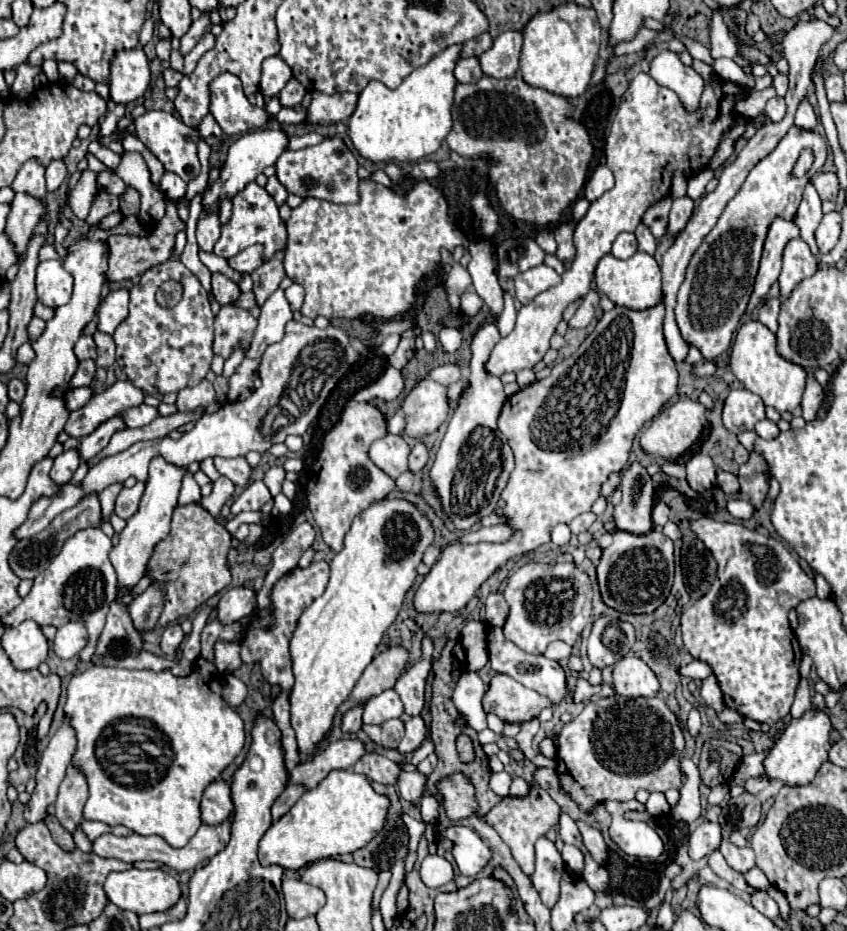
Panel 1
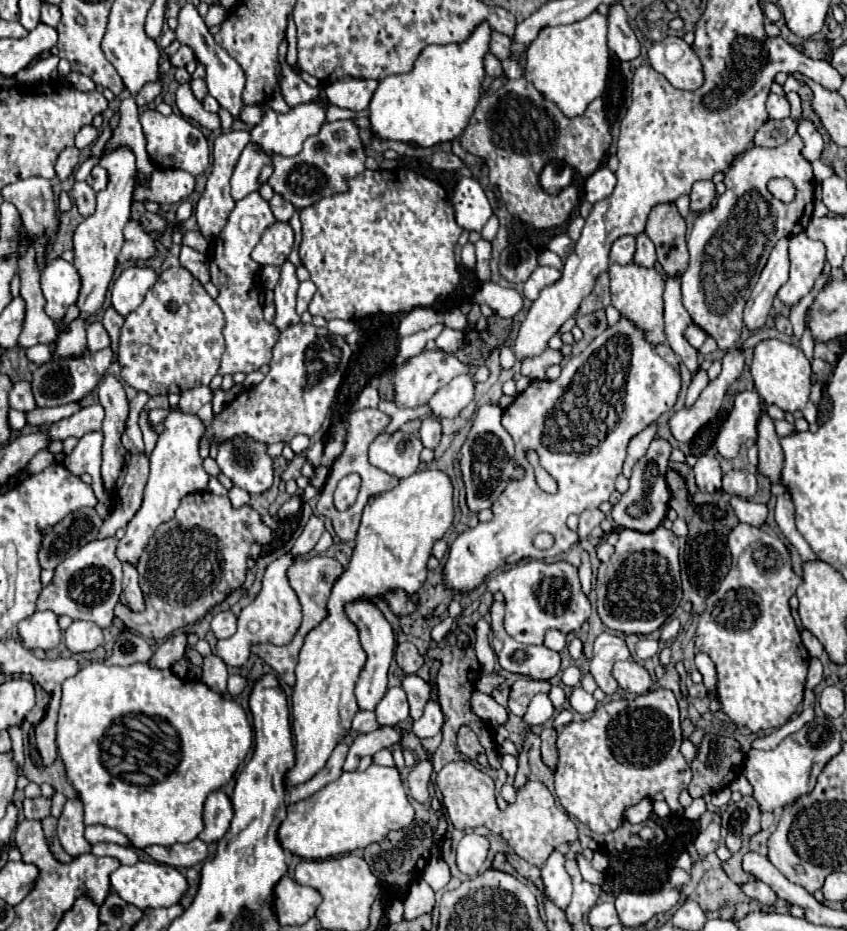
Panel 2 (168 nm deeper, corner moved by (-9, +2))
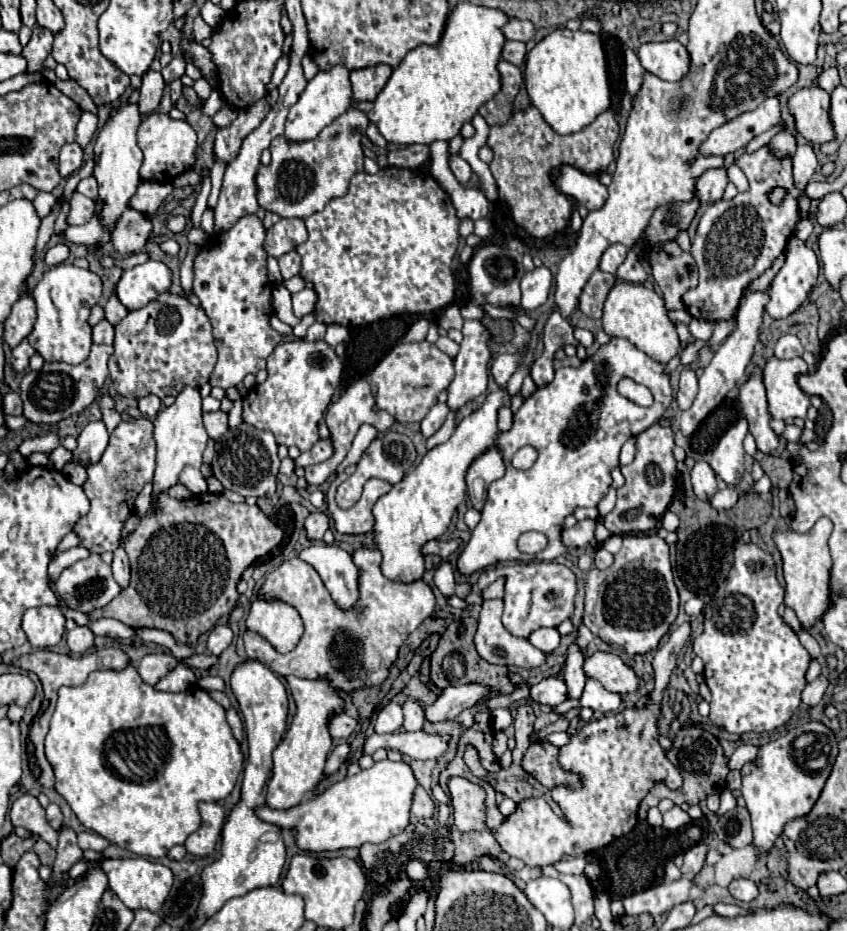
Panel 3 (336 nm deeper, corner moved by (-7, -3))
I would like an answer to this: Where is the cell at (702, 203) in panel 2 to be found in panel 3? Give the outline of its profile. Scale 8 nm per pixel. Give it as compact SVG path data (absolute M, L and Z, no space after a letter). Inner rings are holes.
M711 168L707 172L703 172L695 184L701 202L709 202L713 204L715 200L723 198L723 190L729 184L727 178L727 170L725 168Z

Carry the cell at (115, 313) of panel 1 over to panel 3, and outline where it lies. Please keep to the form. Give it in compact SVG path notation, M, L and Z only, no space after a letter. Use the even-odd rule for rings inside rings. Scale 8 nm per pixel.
M147 260L127 272L123 272L117 282L117 296L127 306L127 310L139 310L151 300L157 300L161 294L171 288L171 270L157 260Z

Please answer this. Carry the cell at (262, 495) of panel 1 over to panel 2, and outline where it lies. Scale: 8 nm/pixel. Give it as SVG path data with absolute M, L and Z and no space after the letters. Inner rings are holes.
M207 491L187 495L175 517L157 529L145 553L139 559L139 585L145 593L147 609L133 613L125 605L115 607L115 615L127 629L151 639L165 639L173 631L195 623L213 605L223 603L227 595L245 581L251 541L269 543L271 531L251 507L231 509L229 497Z

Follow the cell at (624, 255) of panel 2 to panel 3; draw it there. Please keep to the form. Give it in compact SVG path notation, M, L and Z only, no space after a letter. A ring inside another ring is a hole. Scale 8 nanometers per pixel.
M611 244L611 246L603 252L603 256L601 256L599 270L609 272L609 274L615 274L617 268L623 264L625 256L627 256L627 246L623 246L623 244Z

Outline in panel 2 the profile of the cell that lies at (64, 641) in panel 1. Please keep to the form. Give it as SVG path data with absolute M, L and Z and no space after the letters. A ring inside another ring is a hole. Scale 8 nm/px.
M73 621L65 631L65 645L71 653L89 653L103 645L103 631L89 621Z

